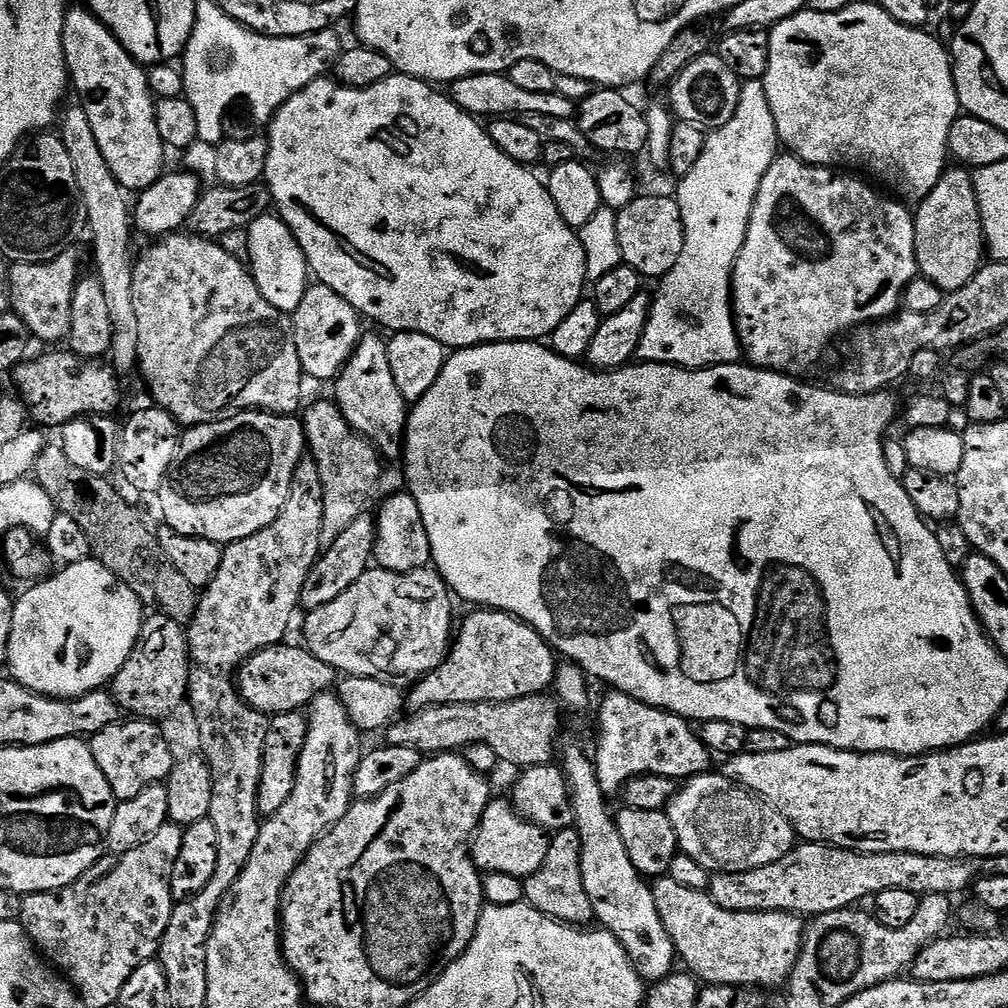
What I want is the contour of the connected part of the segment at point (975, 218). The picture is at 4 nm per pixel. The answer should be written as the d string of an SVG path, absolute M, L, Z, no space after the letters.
M960 166L947 169L930 194L919 202L913 220L917 271L946 294L957 292L982 266L986 246L971 173Z

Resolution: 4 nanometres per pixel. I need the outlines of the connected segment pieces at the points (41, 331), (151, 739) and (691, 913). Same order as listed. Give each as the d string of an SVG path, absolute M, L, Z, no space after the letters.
M65 251L48 264L12 264L7 269L10 308L22 320L33 337L40 340L60 340L69 335L71 298L78 277L80 260Z
M124 718L90 736L90 747L98 770L106 776L117 801L129 800L155 784L164 784L174 763L161 725L151 720Z
M660 878L651 885L652 897L656 903L658 914L662 920L662 926L666 928L666 934L670 934L670 938L676 947L677 957L682 961L683 966L689 973L696 978L697 981L709 984L729 984L735 988L750 988L753 990L765 990L764 988L776 988L787 981L788 976L792 973L792 967L796 964L796 959L800 953L800 943L804 941L805 921L801 917L791 912L731 912L725 908L720 908L712 900L711 895L707 891L699 892L696 888L687 888L684 884L679 884L676 880L668 880L669 878Z

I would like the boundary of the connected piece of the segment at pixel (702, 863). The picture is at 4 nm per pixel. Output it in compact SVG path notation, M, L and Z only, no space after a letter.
M722 774L712 775L689 776L668 803L666 811L683 855L685 852L698 867L715 874L758 870L796 847L798 837L792 824L774 806Z

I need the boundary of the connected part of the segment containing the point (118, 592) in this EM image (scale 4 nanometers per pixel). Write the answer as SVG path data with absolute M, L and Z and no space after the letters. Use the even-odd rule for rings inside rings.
M89 558L78 561L76 564L61 567L60 570L61 572L57 576L52 574L47 578L41 579L39 582L33 583L29 587L32 589L29 592L22 593L13 603L6 671L12 675L11 679L15 683L22 685L28 691L37 692L39 695L48 696L50 699L79 700L81 696L85 696L88 692L99 692L105 686L111 685L113 678L118 674L118 670L122 670L126 658L130 658L130 654L134 650L136 639L140 636L140 629L144 626L146 608L145 605L140 603L138 594L134 594L134 590L130 590L130 586L121 584L120 579L100 560Z

